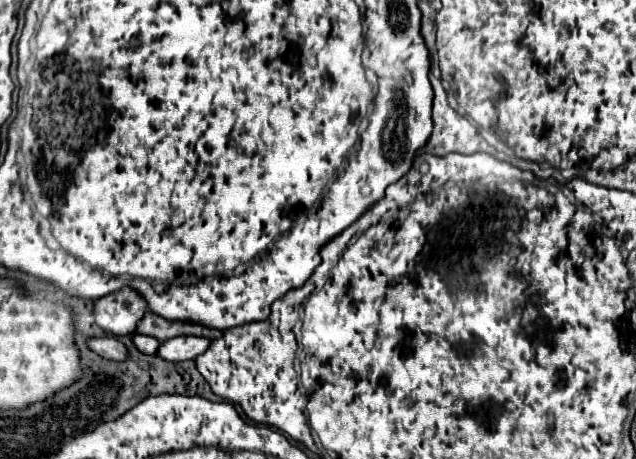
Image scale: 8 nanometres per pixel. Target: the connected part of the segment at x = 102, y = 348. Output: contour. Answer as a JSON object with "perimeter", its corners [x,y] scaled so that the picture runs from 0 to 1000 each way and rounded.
{"perimeter":[[[142,736],[138,758],[148,763],[151,771],[157,771],[160,780],[170,780],[170,784],[192,789],[201,780],[198,754],[192,745],[186,745],[182,736]]]}

